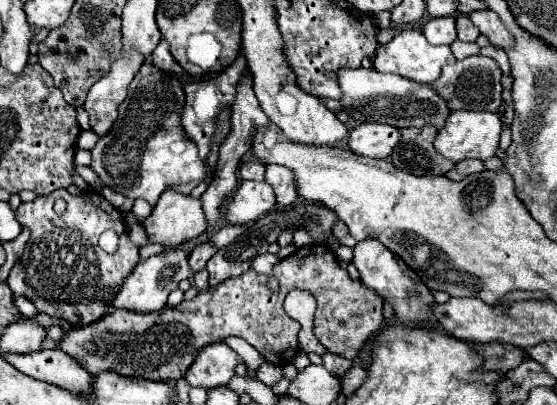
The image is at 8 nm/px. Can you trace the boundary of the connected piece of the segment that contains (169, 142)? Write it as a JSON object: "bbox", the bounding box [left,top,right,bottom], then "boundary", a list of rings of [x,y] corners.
{"bbox":[92,64,208,206],"boundary":[[[142,64],[140,72],[134,76],[128,88],[128,98],[120,106],[120,116],[114,128],[92,148],[92,158],[94,158],[92,170],[100,176],[100,180],[114,192],[120,192],[122,196],[132,200],[142,198],[152,206],[158,202],[160,194],[168,188],[182,194],[190,194],[192,188],[204,182],[208,178],[206,162],[198,156],[196,144],[184,136],[184,130],[180,126],[182,106],[184,106],[182,82],[174,74],[166,74],[152,64]]]}

